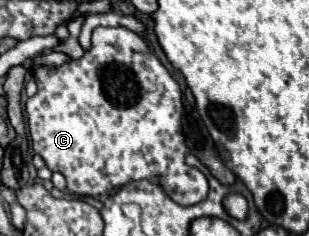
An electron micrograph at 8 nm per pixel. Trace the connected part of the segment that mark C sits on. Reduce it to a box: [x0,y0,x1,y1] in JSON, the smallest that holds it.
[25,26,207,206]

